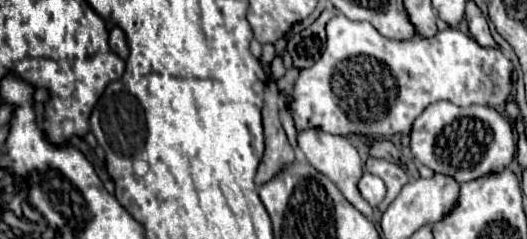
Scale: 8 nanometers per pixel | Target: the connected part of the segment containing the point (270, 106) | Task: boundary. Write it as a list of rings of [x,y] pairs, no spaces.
[[[270,82],[264,92],[264,108],[262,108],[266,150],[264,150],[264,158],[262,158],[262,162],[258,166],[258,174],[256,174],[258,186],[262,186],[268,180],[272,180],[274,176],[278,176],[282,170],[286,170],[286,166],[292,166],[296,160],[294,150],[290,148],[284,128],[278,118],[278,112],[280,112],[278,104],[280,104],[280,92],[278,92],[276,84]]]

